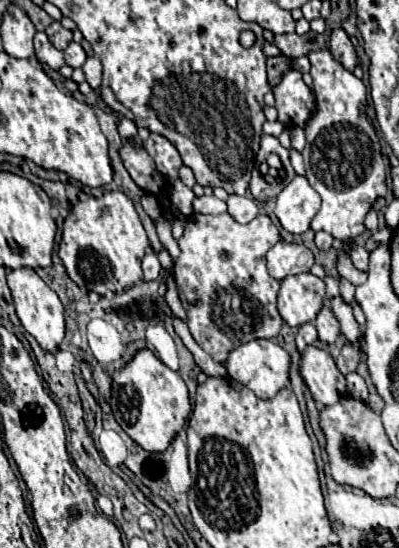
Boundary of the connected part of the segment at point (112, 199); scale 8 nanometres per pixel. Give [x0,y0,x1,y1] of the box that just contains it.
[59,190,149,296]

